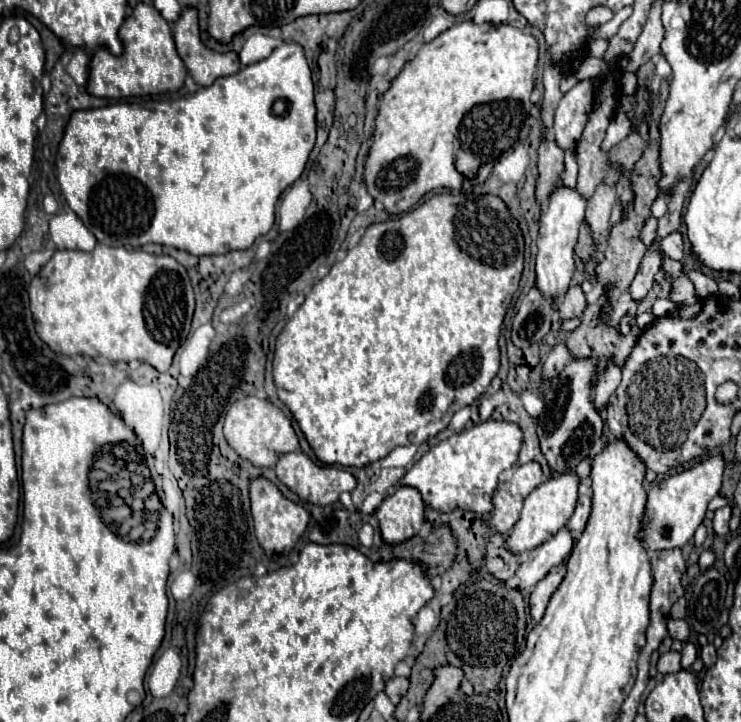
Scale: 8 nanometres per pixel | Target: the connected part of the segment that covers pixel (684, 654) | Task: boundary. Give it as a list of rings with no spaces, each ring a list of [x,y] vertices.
[[[685,640],[685,642],[683,642],[683,650],[681,650],[681,666],[687,670],[687,668],[695,662],[695,658],[697,658],[697,648],[695,648],[695,644],[689,642],[689,640]]]

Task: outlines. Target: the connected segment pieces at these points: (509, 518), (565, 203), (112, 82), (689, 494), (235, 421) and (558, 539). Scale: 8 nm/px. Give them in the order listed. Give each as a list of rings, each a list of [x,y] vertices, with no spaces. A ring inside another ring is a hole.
[[[527,462],[517,466],[509,478],[505,478],[493,498],[493,512],[491,512],[491,528],[499,534],[509,534],[511,528],[517,524],[521,514],[521,506],[529,492],[543,482],[543,472],[539,462]]]
[[[559,182],[553,194],[549,196],[547,206],[541,210],[535,272],[537,272],[537,288],[547,298],[559,298],[569,288],[569,282],[575,272],[573,248],[577,244],[579,224],[585,220],[585,206],[587,206],[587,200],[575,188],[567,188]]]
[[[137,4],[133,14],[123,22],[119,38],[125,46],[123,56],[111,56],[103,50],[91,58],[87,92],[101,98],[133,98],[177,92],[187,76],[187,68],[179,58],[173,42],[173,32],[167,20],[149,4]]]
[[[713,454],[707,460],[701,460],[697,466],[679,472],[677,476],[665,476],[659,486],[653,484],[647,492],[647,504],[643,512],[643,526],[637,532],[639,540],[647,550],[673,550],[685,546],[697,526],[703,522],[707,504],[715,498],[723,486],[723,470],[725,470],[723,454]]]
[[[257,396],[241,398],[229,408],[225,416],[223,432],[229,446],[239,456],[251,460],[255,466],[275,466],[281,454],[299,450],[299,438],[291,426],[291,420],[285,416],[285,412],[273,406],[269,400],[261,400]]]
[[[561,528],[551,540],[521,554],[521,562],[517,570],[517,576],[521,580],[519,588],[525,590],[535,586],[541,578],[545,578],[545,574],[549,574],[551,568],[561,566],[569,558],[573,550],[573,542],[575,540],[573,534],[569,534],[569,528]]]

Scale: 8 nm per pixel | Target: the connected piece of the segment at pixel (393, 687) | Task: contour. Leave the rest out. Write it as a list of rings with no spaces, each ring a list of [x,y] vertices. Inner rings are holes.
[[[395,676],[385,686],[385,694],[391,698],[393,704],[399,704],[401,698],[407,694],[407,690],[409,690],[409,680],[405,676]]]

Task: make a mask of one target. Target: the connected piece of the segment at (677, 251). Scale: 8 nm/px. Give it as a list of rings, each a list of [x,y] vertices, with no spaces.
[[[673,232],[669,234],[667,238],[663,238],[661,242],[661,250],[671,258],[671,260],[677,260],[677,262],[683,262],[685,258],[685,248],[683,248],[683,236],[679,232]]]

